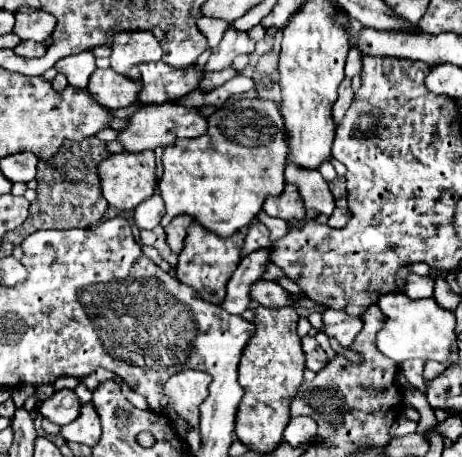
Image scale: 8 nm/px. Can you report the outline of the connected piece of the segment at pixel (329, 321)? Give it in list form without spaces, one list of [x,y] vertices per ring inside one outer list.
[[[327,308],[323,312],[323,326],[321,332],[325,332],[329,338],[335,338],[341,348],[349,348],[355,336],[361,332],[363,322],[359,316],[349,316],[347,312]]]

